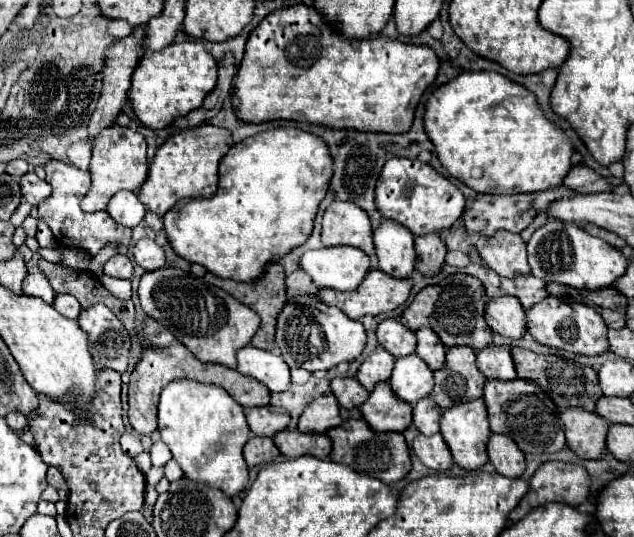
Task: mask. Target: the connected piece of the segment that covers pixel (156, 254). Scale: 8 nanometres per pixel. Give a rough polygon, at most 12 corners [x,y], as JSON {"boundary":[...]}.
{"boundary":[[153,239],[133,245],[135,261],[145,271],[165,267],[165,251]]}

